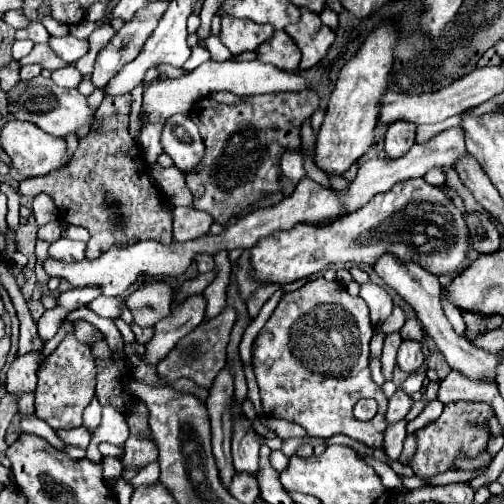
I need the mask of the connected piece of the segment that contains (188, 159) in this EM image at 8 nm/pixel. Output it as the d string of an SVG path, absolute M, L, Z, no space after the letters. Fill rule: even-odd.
M173 115L163 127L161 143L177 169L183 173L197 173L205 155L205 143L189 115Z

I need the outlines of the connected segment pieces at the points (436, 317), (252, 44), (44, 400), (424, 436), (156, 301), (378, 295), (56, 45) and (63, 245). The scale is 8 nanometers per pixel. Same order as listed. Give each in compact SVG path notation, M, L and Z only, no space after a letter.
M391 253L381 255L373 267L375 267L377 275L411 305L411 309L415 311L415 315L421 321L423 329L435 341L437 349L445 355L445 359L447 359L447 363L449 363L449 367L453 371L459 371L465 377L475 379L475 381L493 381L493 383L497 383L495 371L497 371L497 365L501 363L501 355L499 353L489 353L489 351L485 351L481 347L475 347L473 343L465 341L463 337L459 337L453 331L453 327L447 321L447 317L443 313L443 307L441 307L441 283L439 283L437 275L429 273L419 263L401 261L395 255L391 255Z
M223 19L219 37L233 55L239 55L245 51L257 51L261 43L273 37L273 27L249 19Z
M67 335L61 345L45 359L37 373L39 383L35 391L35 415L53 429L81 427L81 415L95 397L95 357L91 347L81 343L75 335Z
M461 401L461 403L445 405L443 415L435 423L427 425L425 429L421 429L417 433L417 451L415 451L413 461L411 461L411 469L415 471L415 475L419 479L427 479L427 477L433 477L433 475L439 475L439 473L453 469L453 459L459 451L465 451L469 455L481 453L487 447L489 433L481 431L477 425L473 425L473 421L487 425L489 417L493 417L493 409L487 403Z
M165 281L143 283L129 295L127 307L135 317L135 323L141 327L153 327L157 321L171 313L171 287Z
M371 281L361 283L359 287L361 287L359 295L369 305L371 323L373 326L379 326L380 322L383 323L391 315L391 309L393 309L393 301L389 293Z
M67 35L67 37L51 37L49 45L67 63L73 63L73 61L81 59L89 51L89 41L87 39L77 39L73 35Z
M61 237L61 239L57 239L55 243L51 243L49 255L53 255L53 259L65 261L65 263L81 261L81 259L85 259L85 243L81 243L81 241L71 241L71 239Z

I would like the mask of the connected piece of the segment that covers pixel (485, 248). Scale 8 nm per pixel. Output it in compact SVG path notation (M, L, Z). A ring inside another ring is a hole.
M465 213L465 221L469 225L469 241L477 253L495 253L499 245L497 227L485 215Z

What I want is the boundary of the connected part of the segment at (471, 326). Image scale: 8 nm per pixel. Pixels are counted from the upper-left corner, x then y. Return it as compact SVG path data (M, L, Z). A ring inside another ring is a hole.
M463 313L463 319L467 321L467 335L469 339L475 339L479 335L483 335L485 331L493 331L497 327L501 327L503 319L501 317L489 317L489 319L481 319L481 315L475 313Z

